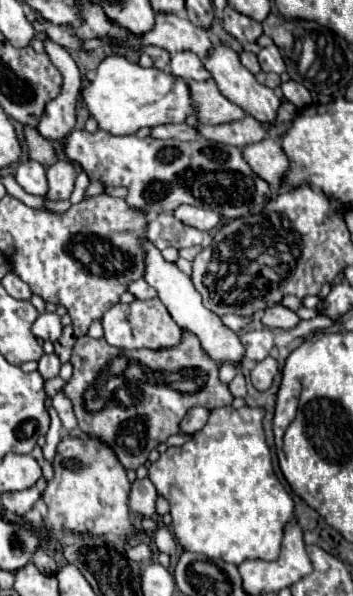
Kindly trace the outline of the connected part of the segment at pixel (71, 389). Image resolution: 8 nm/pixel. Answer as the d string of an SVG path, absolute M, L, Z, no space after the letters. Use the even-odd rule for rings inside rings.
M182 330L182 340L178 342L178 346L172 346L166 350L148 350L148 348L122 350L122 348L110 346L104 338L96 340L84 334L74 344L72 364L74 364L74 374L66 384L64 392L74 404L80 430L84 434L98 436L100 440L108 442L126 470L136 470L148 460L148 454L158 444L166 442L174 434L182 434L180 422L192 406L206 406L214 410L214 408L232 404L232 394L228 390L228 384L220 382L218 378L218 364L202 350L198 338L194 338L194 334L190 334L188 330ZM142 378L158 378L158 380L150 384L150 382L144 382Z

